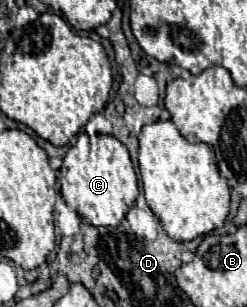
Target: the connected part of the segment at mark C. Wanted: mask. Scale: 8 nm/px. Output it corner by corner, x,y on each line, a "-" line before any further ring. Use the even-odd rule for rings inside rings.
86,125
84,130
78,132
76,144
64,156
60,194
64,202
80,214
82,222
92,226
118,226
138,196
138,180
128,148
114,136
100,136
100,146
92,146
88,135
94,134
86,132

